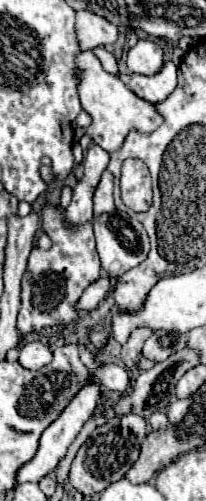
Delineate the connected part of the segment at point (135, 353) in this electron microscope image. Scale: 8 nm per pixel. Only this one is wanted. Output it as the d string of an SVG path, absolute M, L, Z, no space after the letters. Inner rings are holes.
M136 330L136 332L128 338L128 342L122 346L120 358L122 358L124 366L126 366L130 372L136 370L136 364L138 364L138 358L140 358L140 350L142 350L142 344L144 344L144 340L146 340L150 334L152 334L152 330Z

